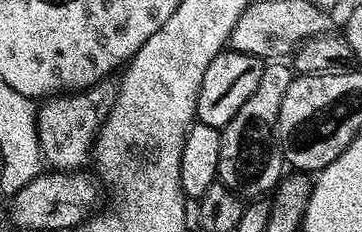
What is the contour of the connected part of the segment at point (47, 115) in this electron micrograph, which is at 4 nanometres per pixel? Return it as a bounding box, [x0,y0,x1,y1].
[38,84,113,171]

